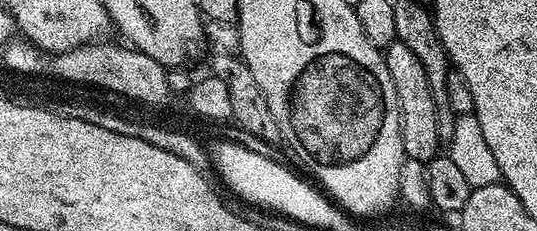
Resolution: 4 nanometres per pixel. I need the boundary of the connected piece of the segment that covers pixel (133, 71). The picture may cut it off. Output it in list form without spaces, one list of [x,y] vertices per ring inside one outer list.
[[[90,42],[73,48],[72,51],[53,55],[34,47],[34,61],[38,61],[38,65],[34,65],[34,69],[21,69],[18,75],[51,77],[66,83],[84,83],[112,91],[128,99],[144,101],[148,105],[158,105],[171,98],[169,72],[164,65],[131,46],[122,47],[108,42]]]

